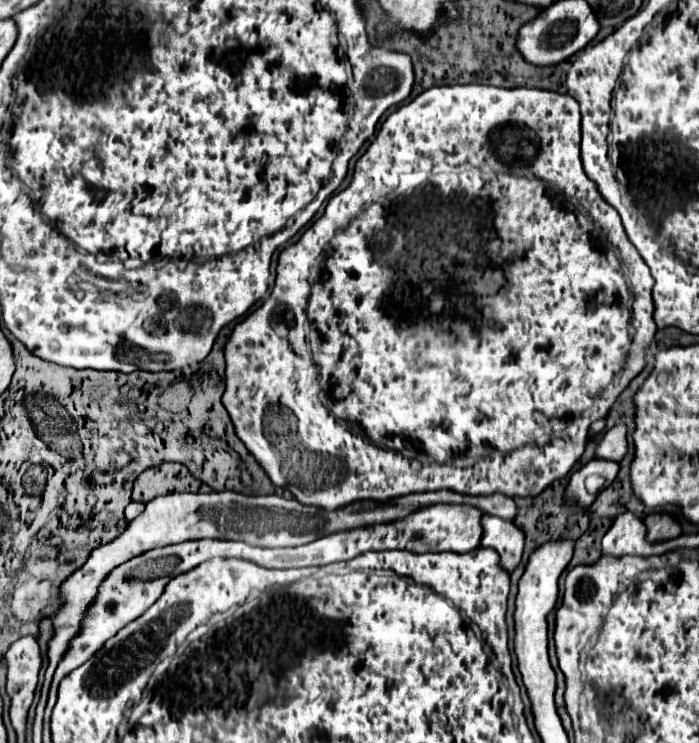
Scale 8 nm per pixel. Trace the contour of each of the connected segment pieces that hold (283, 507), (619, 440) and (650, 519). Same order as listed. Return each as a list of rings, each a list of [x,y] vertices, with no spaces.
[[[434,490],[434,492],[416,492],[406,494],[390,500],[358,500],[348,506],[336,508],[336,510],[320,510],[316,506],[300,504],[298,500],[286,500],[282,496],[270,494],[270,496],[246,496],[238,492],[210,492],[210,494],[166,494],[158,496],[150,502],[146,502],[144,512],[128,522],[128,526],[110,542],[96,546],[82,568],[78,568],[74,574],[70,574],[60,584],[60,608],[52,616],[52,638],[48,642],[48,664],[58,664],[62,652],[66,652],[70,638],[74,638],[76,630],[80,628],[80,620],[84,618],[86,608],[96,596],[96,588],[102,582],[102,578],[112,570],[114,566],[148,552],[156,546],[168,546],[178,544],[186,540],[200,540],[200,538],[222,538],[222,540],[242,540],[252,546],[300,546],[308,544],[322,534],[332,534],[336,530],[344,528],[356,528],[356,526],[370,526],[380,522],[392,522],[398,518],[404,518],[412,514],[412,510],[430,506],[430,504],[472,504],[492,516],[500,516],[504,520],[512,520],[516,516],[516,504],[510,496],[504,496],[500,492],[488,494],[488,496],[466,496],[452,490]]]
[[[616,424],[614,428],[610,428],[602,440],[598,442],[594,454],[598,460],[612,460],[612,462],[620,462],[622,456],[626,454],[626,426],[624,424]]]
[[[648,514],[644,518],[646,540],[648,542],[666,542],[680,536],[680,526],[668,514]]]

